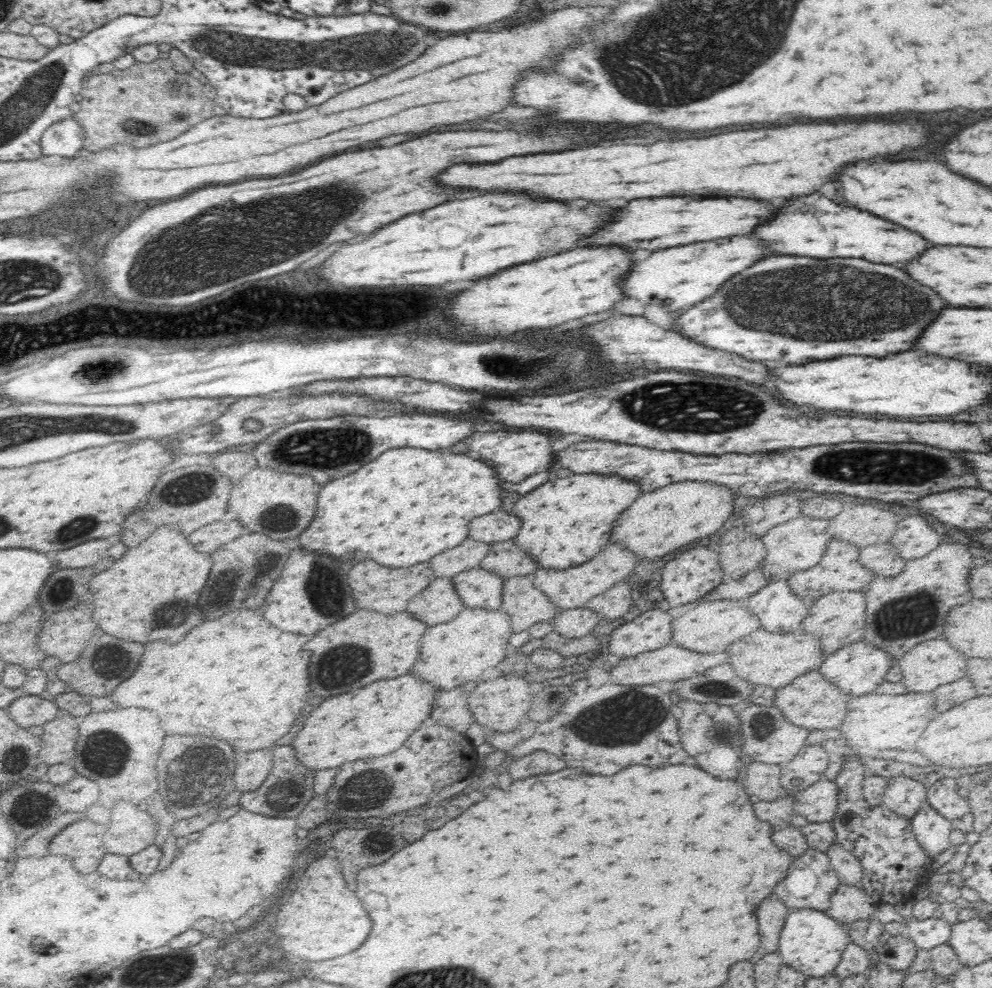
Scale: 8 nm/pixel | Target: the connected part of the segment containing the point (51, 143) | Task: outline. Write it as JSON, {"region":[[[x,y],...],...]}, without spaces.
{"region":[[[74,118],[64,119],[49,126],[42,135],[42,154],[44,156],[68,156],[74,158],[82,148],[84,129]]]}

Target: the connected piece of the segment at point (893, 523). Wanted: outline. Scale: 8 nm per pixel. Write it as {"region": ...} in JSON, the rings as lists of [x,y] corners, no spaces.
{"region":[[[863,501],[856,502],[856,506],[840,512],[830,522],[828,534],[860,548],[888,540],[899,522],[896,514],[892,514],[892,508],[880,510],[877,506],[864,506]]]}

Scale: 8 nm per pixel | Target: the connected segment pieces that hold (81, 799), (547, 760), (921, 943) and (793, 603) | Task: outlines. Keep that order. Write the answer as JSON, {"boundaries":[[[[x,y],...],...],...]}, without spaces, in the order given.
{"boundaries":[[[[76,776],[70,784],[64,784],[56,790],[56,804],[62,812],[76,812],[82,810],[86,804],[92,802],[92,792],[96,792],[96,782],[86,780],[84,776]]],[[[538,750],[538,752],[532,752],[532,754],[512,762],[508,766],[508,772],[514,780],[522,780],[522,778],[528,778],[534,774],[550,774],[550,772],[558,772],[564,768],[566,768],[564,760],[560,760],[554,754],[548,754],[544,750]]],[[[909,916],[904,923],[904,932],[915,942],[918,949],[931,950],[939,944],[948,942],[951,935],[952,923],[935,916],[926,920],[918,920]]],[[[786,580],[764,586],[750,598],[750,610],[770,632],[794,632],[808,614],[806,602],[796,596]]]]}

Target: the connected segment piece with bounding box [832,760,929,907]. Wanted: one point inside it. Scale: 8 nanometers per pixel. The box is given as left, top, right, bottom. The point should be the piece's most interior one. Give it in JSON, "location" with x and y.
{"location":[884,843]}

